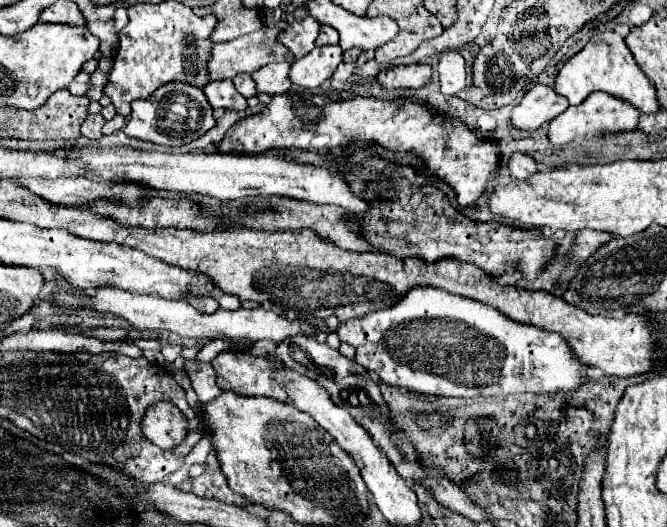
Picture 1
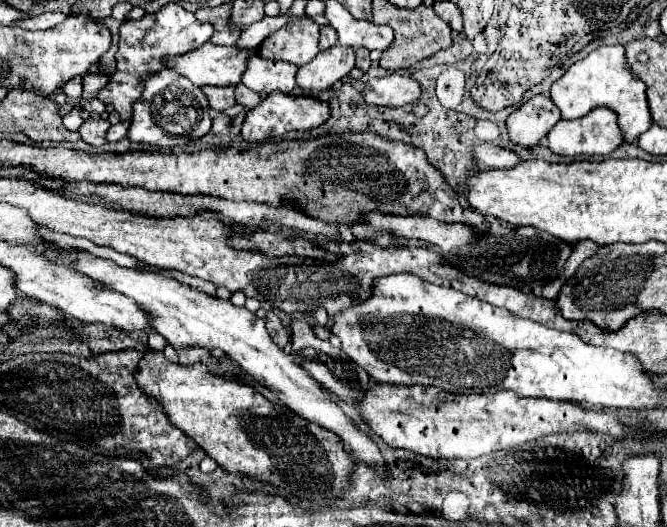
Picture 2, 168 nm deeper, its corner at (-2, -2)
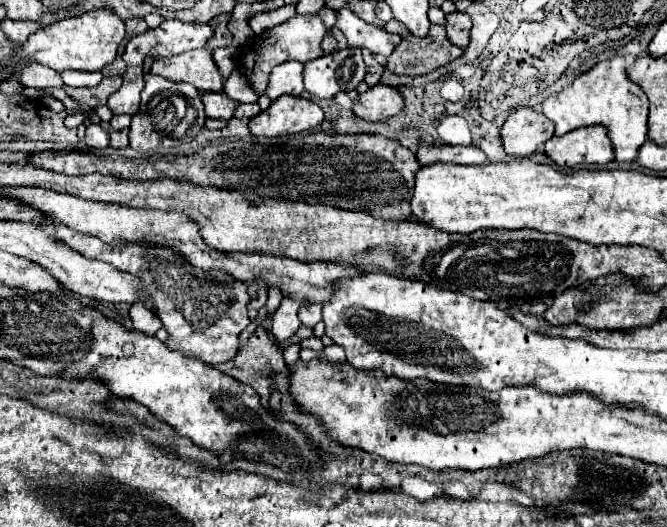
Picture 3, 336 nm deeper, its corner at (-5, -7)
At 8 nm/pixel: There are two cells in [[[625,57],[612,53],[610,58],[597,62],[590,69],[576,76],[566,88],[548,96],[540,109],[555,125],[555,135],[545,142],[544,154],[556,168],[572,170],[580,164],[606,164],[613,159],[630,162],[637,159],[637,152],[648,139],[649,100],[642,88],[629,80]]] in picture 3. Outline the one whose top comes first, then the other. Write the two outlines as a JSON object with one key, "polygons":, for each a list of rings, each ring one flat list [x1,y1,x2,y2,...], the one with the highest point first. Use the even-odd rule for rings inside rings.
{"polygons":[[[612,53,610,58,597,62,590,69,576,76,566,88,548,96,541,103,540,109,555,125,555,136,567,135,577,128,592,127,594,124,605,126,608,130,609,140,612,141,614,159,619,162,630,162,637,159,637,152,648,139,649,100,642,88,629,80,625,57]],[[605,126,577,128,545,142,544,154,556,168,572,170,580,164,606,164,614,159,612,141]]]}

